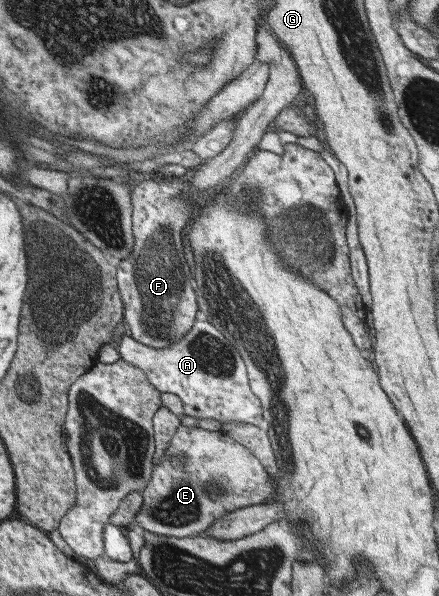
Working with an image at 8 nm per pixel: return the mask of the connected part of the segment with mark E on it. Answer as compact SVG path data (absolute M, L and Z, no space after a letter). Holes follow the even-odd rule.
M178 425L170 437L158 464L152 463L152 475L146 489L142 489L142 505L134 515L132 527L138 531L157 533L160 536L194 537L209 530L214 519L242 506L259 505L264 498L230 498L230 496L264 496L272 494L272 482L266 476L265 466L245 447L220 431ZM209 488L216 488L210 493Z

